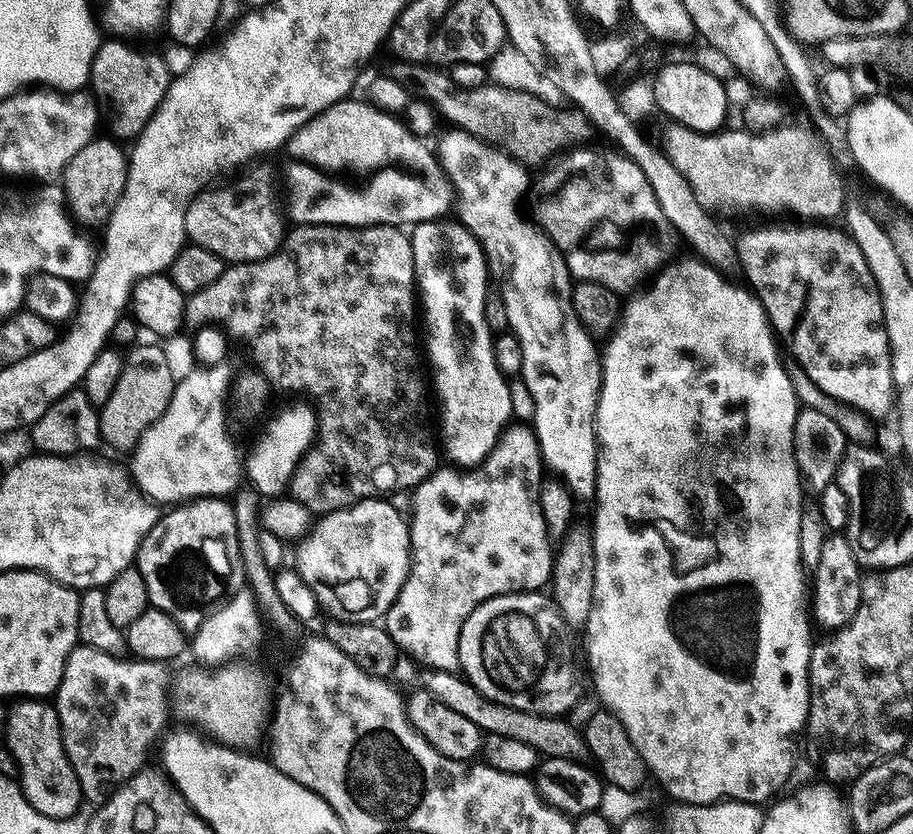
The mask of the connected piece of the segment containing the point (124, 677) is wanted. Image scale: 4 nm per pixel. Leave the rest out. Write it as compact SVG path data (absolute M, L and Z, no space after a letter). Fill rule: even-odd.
M77 646L66 662L62 682L54 693L54 707L60 719L60 733L66 754L80 783L80 795L88 802L103 802L145 767L144 755L164 728L168 716L166 684L156 680L155 660L121 658L109 652Z

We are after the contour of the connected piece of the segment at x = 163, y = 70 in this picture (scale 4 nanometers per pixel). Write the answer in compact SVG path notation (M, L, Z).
M108 38L101 43L93 62L96 65L96 80L90 84L92 92L100 88L94 96L103 115L104 112L108 115L108 124L113 132L111 135L124 142L132 140L128 132L135 132L139 136L148 125L170 83L168 68L162 57L143 56L128 44L131 43L120 38Z

